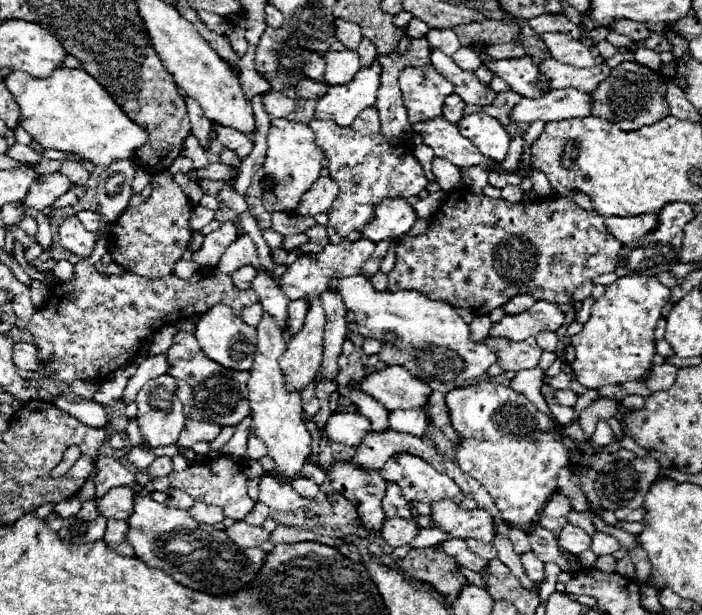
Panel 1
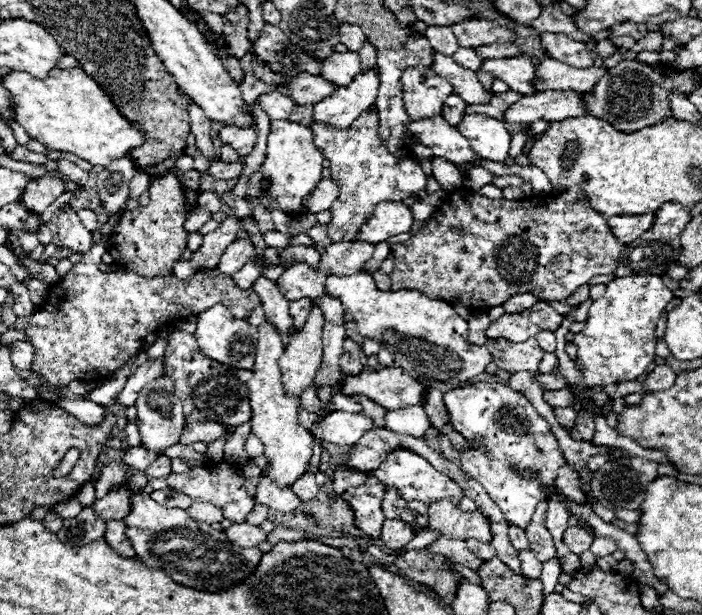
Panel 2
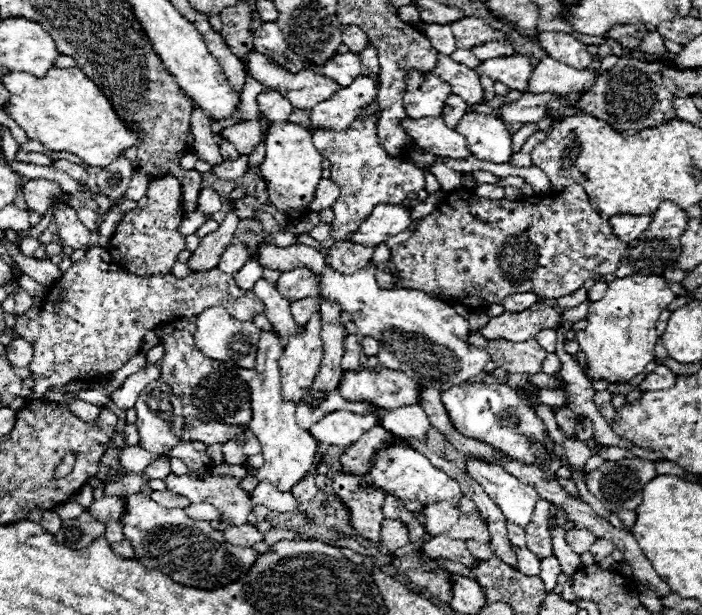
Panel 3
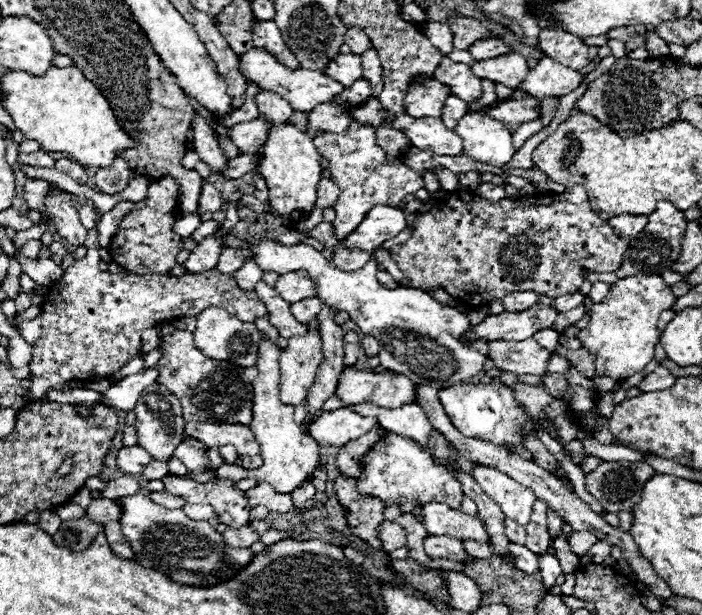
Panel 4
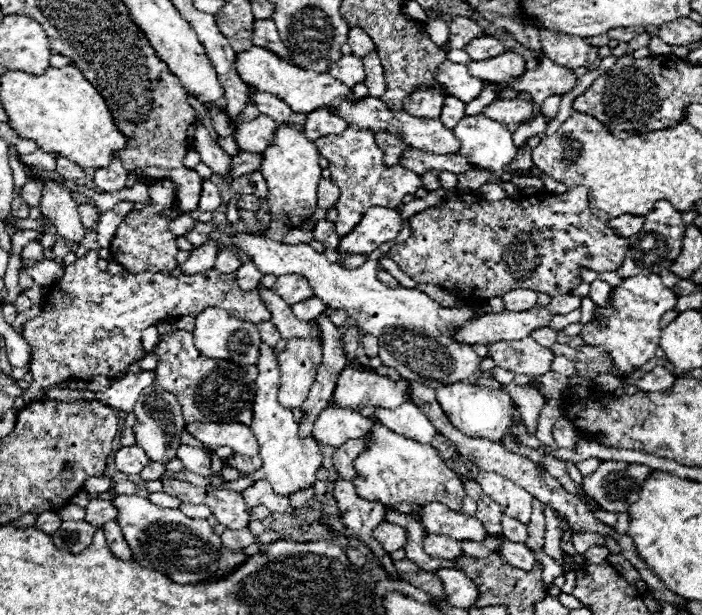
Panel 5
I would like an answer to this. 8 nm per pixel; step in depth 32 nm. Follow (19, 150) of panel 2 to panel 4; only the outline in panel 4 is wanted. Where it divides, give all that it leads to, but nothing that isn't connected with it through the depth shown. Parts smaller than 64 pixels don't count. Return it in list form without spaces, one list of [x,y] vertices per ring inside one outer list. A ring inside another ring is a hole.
[[[42,150],[32,152],[32,154],[18,154],[18,162],[30,164],[30,166],[40,166],[40,168],[54,168],[54,158]]]

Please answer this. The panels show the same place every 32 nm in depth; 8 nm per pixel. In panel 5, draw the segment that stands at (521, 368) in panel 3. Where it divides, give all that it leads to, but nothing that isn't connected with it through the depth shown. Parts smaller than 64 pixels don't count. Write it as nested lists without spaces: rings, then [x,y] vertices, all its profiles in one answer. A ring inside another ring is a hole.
[[[526,338],[516,342],[496,342],[488,348],[488,356],[496,366],[526,376],[542,376],[550,372],[554,354],[548,348],[542,348],[538,342]]]

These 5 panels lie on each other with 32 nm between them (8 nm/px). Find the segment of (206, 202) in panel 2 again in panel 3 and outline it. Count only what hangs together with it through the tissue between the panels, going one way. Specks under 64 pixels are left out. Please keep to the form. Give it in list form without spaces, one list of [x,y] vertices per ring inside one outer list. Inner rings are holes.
[[[213,188],[202,189],[198,197],[198,210],[213,214],[221,210],[222,199]]]

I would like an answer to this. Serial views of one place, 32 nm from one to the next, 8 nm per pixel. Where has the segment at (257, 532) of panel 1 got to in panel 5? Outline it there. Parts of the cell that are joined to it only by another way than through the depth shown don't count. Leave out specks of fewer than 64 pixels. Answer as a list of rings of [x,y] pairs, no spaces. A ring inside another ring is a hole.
[[[242,528],[242,530],[226,530],[220,536],[220,540],[226,548],[244,548],[244,546],[250,546],[252,542],[256,542],[256,536],[250,534],[248,528]]]

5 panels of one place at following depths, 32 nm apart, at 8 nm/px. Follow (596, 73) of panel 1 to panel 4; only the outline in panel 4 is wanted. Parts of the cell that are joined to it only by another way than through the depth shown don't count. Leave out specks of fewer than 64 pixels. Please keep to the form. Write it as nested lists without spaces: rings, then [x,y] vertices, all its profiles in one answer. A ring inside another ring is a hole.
[[[542,58],[536,68],[532,68],[522,82],[524,92],[528,92],[534,98],[546,98],[546,96],[564,96],[578,88],[580,80],[584,76],[578,74],[578,70],[572,70],[568,66],[562,66],[554,62],[552,58]]]

